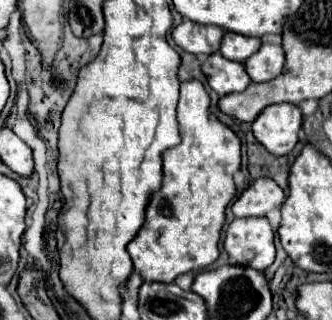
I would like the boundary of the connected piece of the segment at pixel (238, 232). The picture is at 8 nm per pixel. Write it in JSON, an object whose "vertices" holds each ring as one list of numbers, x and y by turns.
{"vertices":[[235,218,225,232,225,250,231,262,265,270,275,260,275,234,267,218]]}

